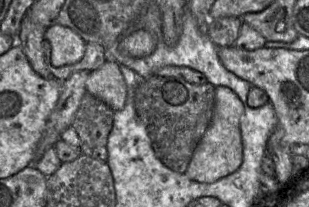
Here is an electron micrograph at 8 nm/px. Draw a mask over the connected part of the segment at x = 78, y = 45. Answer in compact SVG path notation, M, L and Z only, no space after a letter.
M52 25L45 29L44 39L50 43L50 63L54 65L73 63L85 54L87 43L69 27Z

